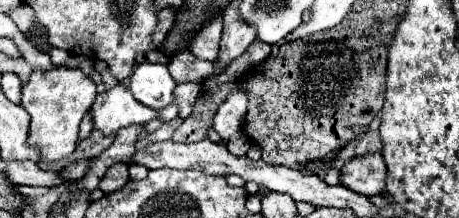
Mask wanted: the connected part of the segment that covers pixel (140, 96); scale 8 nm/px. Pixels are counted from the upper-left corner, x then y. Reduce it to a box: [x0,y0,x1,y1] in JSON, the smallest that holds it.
[128,64,178,110]

